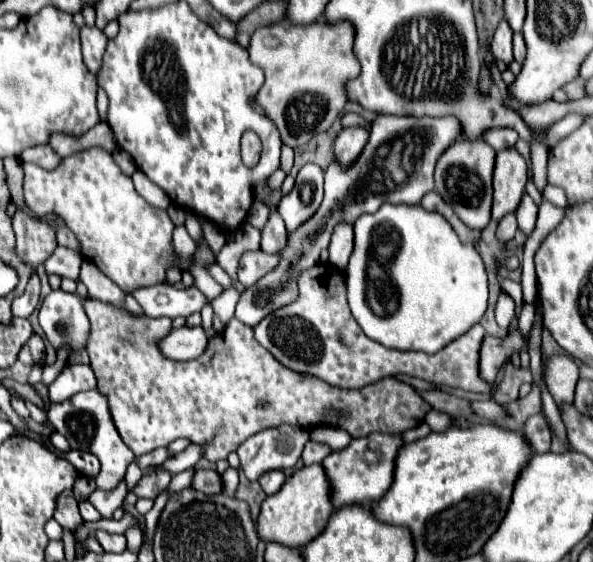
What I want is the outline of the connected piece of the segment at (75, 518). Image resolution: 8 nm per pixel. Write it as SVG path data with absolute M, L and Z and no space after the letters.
M65 490L57 497L57 507L53 517L62 527L71 531L76 530L77 526L83 522L72 490Z

